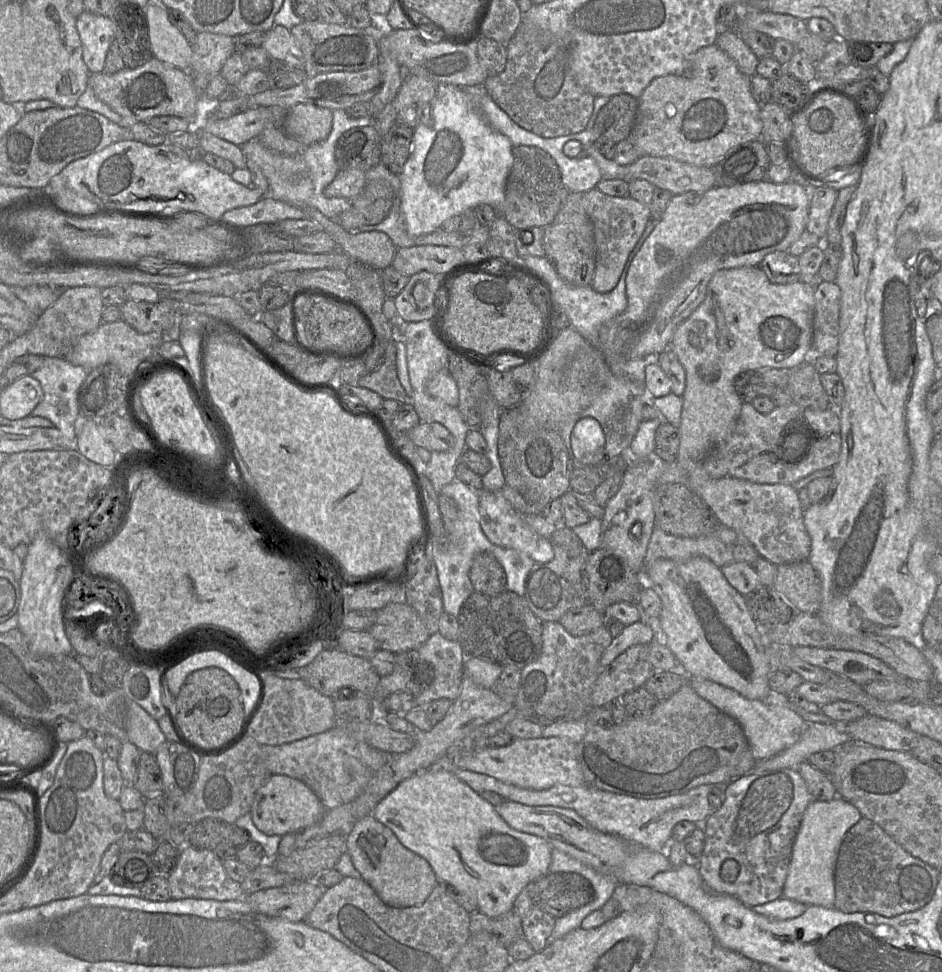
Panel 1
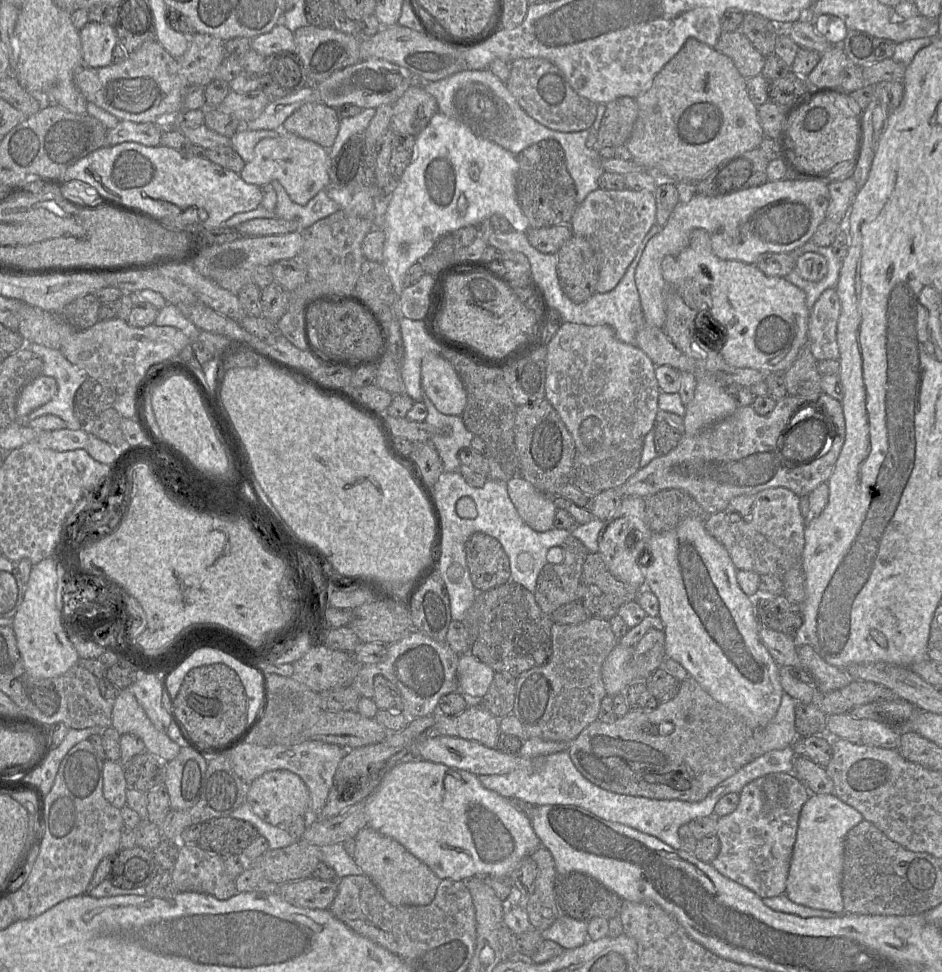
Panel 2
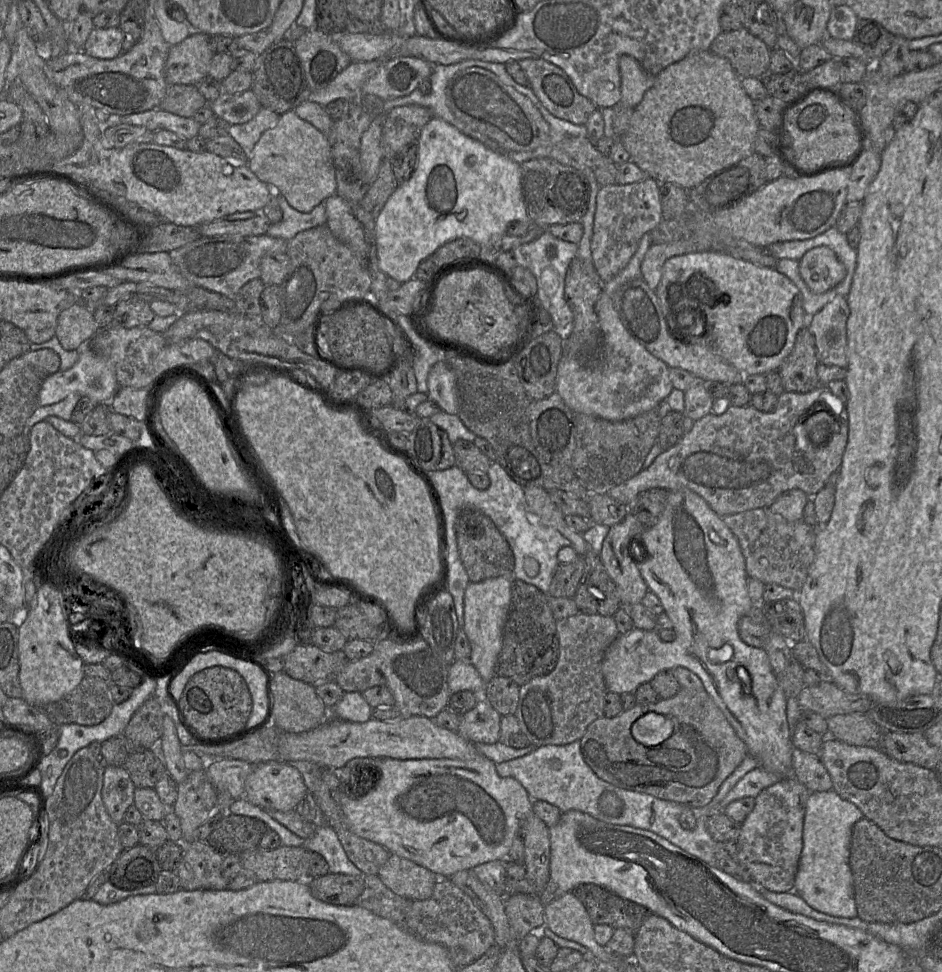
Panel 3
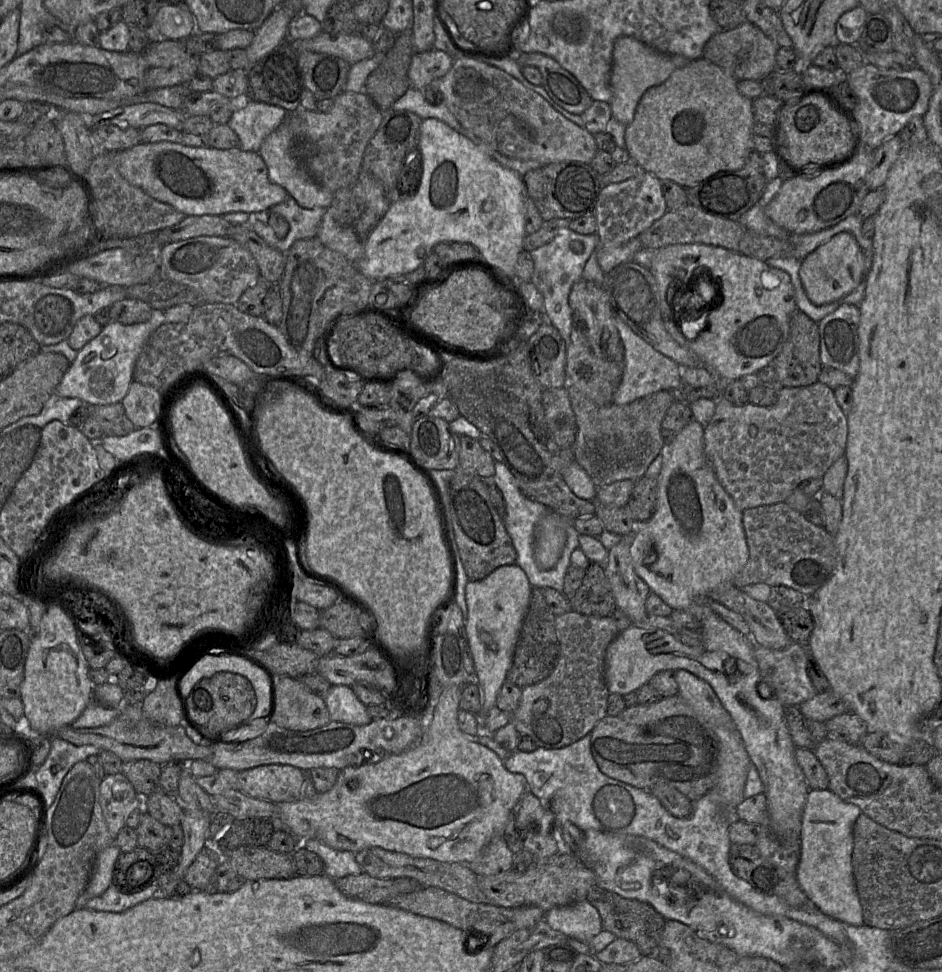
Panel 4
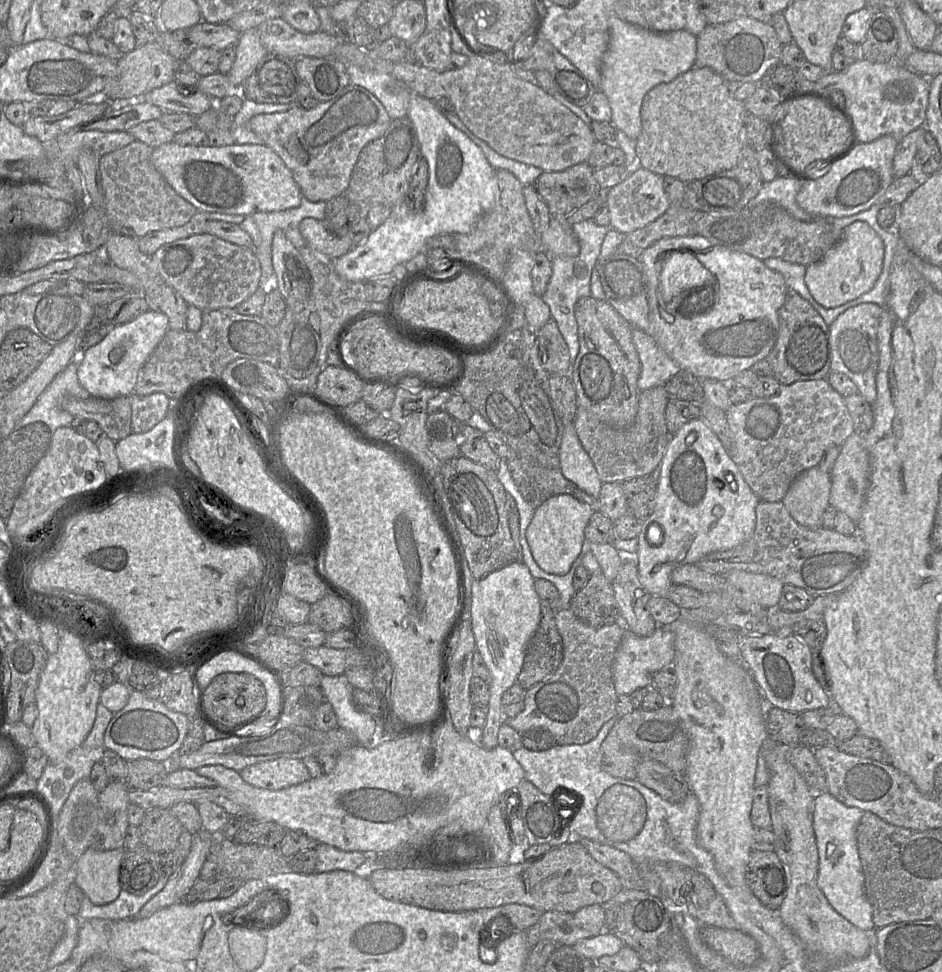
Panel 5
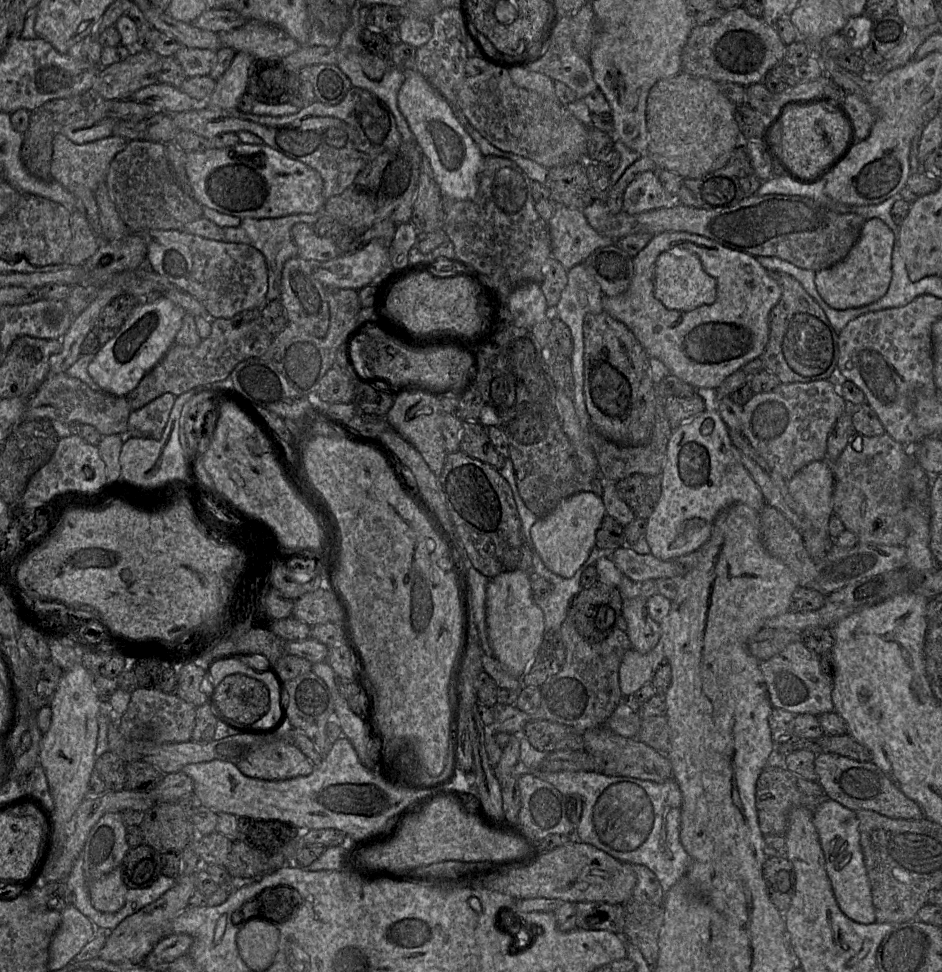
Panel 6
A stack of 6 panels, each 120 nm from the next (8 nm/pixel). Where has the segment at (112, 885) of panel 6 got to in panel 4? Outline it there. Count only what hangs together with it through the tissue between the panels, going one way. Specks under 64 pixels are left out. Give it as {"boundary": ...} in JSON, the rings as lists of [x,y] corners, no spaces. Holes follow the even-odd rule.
{"boundary":[[[114,840],[114,844],[108,846],[97,855],[86,886],[90,899],[101,896],[112,884],[114,865],[121,853]]]}

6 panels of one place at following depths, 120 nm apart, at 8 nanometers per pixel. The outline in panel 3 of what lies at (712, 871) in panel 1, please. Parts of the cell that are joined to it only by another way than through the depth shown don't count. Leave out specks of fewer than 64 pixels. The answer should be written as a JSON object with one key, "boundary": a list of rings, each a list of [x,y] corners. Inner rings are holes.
{"boundary":[[[782,778],[765,788],[755,798],[755,806],[741,823],[741,831],[736,840],[739,868],[735,878],[750,883],[760,889],[772,892],[788,892],[793,890],[795,875],[803,848],[803,824],[805,807],[810,791],[796,778]]]}

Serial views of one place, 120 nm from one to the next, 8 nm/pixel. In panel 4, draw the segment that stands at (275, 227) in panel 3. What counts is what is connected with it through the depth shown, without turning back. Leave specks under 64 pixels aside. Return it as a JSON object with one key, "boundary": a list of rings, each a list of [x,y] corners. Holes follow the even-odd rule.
{"boundary":[[[291,196],[272,206],[268,212],[282,216],[289,223],[287,236],[283,239],[278,238],[277,250],[286,253],[295,241],[316,237],[326,210],[324,207],[302,208]]]}

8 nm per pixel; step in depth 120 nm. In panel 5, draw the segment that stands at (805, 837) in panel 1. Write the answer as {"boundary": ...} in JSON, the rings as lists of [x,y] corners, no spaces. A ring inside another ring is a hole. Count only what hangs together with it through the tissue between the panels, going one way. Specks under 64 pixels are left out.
{"boundary":[[[828,792],[815,793],[813,829],[819,855],[817,885],[831,906],[855,927],[874,929],[873,909],[866,896],[856,830],[865,811],[848,807]]]}

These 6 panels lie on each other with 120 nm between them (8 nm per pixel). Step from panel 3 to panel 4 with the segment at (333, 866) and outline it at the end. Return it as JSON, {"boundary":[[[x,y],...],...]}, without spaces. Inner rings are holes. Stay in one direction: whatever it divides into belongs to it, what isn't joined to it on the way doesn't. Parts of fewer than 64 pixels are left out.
{"boundary":[[[305,839],[302,846],[316,853],[324,863],[323,874],[333,880],[363,872],[356,862],[355,853],[331,848],[317,839]]]}

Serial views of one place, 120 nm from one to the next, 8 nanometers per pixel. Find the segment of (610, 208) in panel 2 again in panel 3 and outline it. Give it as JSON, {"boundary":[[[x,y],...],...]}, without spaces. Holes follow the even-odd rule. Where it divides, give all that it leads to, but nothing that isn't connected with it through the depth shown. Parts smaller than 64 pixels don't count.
{"boundary":[[[647,176],[636,183],[600,187],[596,197],[591,253],[602,283],[611,280],[629,263],[643,235],[650,233],[663,219],[659,185]]]}

